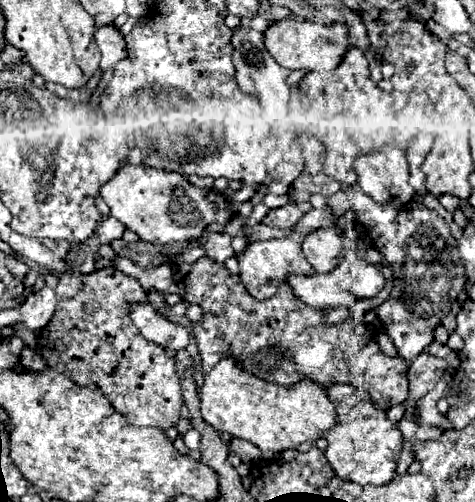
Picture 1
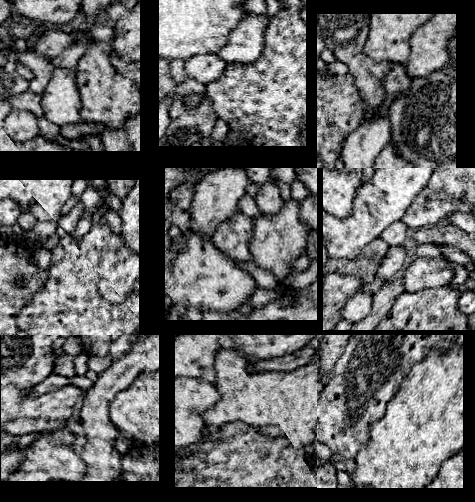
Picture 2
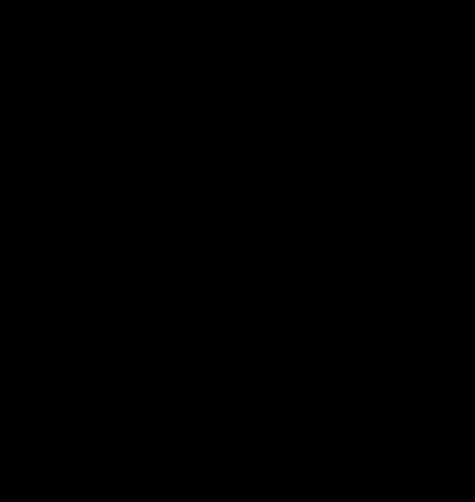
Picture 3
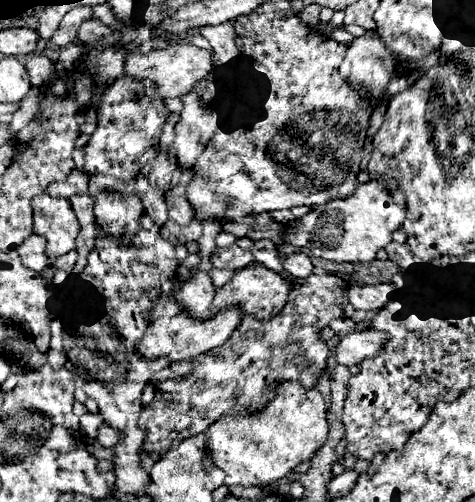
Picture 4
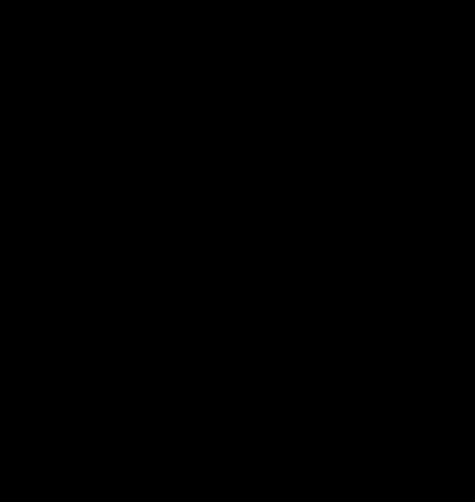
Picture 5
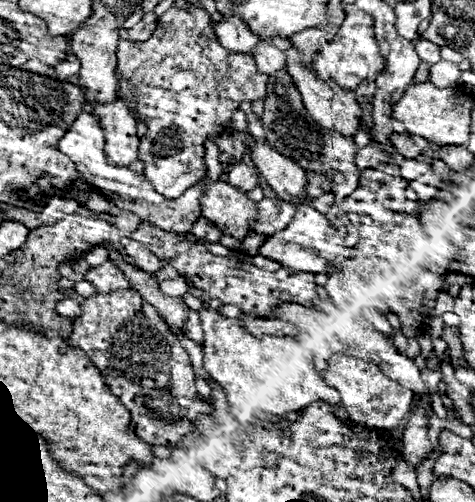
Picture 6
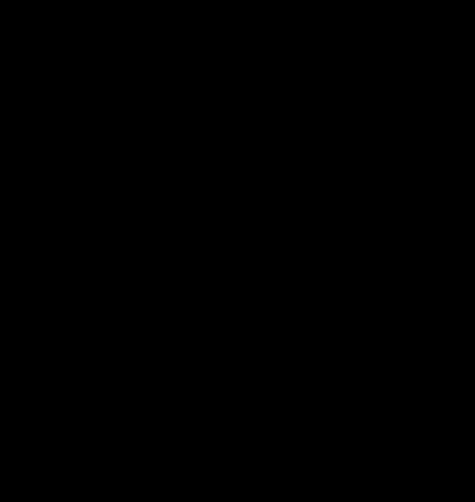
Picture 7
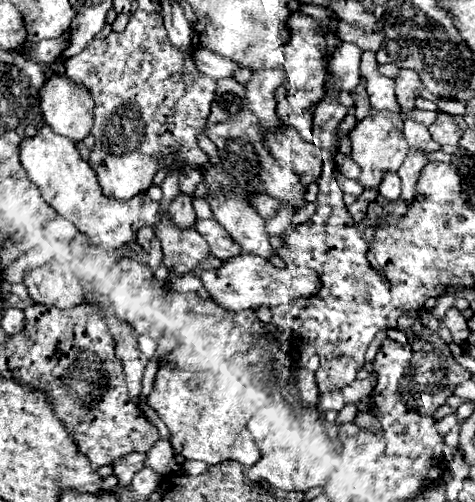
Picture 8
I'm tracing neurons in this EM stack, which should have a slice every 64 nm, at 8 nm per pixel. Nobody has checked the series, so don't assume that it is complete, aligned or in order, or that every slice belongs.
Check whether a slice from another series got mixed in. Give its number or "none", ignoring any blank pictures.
none

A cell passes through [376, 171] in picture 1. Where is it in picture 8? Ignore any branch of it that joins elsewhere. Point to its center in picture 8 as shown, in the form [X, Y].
[308, 160]

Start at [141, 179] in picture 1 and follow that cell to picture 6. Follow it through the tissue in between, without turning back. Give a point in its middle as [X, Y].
[85, 143]

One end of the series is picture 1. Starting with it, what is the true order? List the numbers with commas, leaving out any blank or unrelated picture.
1, 4, 8, 2, 6

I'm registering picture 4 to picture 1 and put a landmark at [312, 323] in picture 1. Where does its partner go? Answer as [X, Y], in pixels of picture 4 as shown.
[214, 374]

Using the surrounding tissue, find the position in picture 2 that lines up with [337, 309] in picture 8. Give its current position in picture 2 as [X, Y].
[77, 316]

